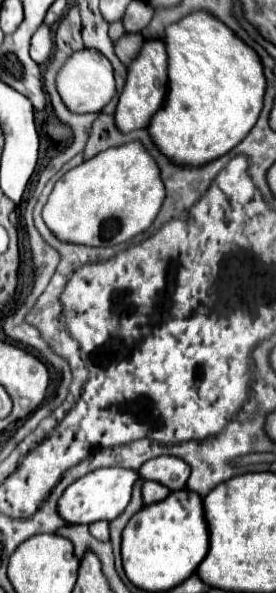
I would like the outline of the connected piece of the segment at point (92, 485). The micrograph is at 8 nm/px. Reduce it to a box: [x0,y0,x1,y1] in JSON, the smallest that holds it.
[58,468,138,524]

